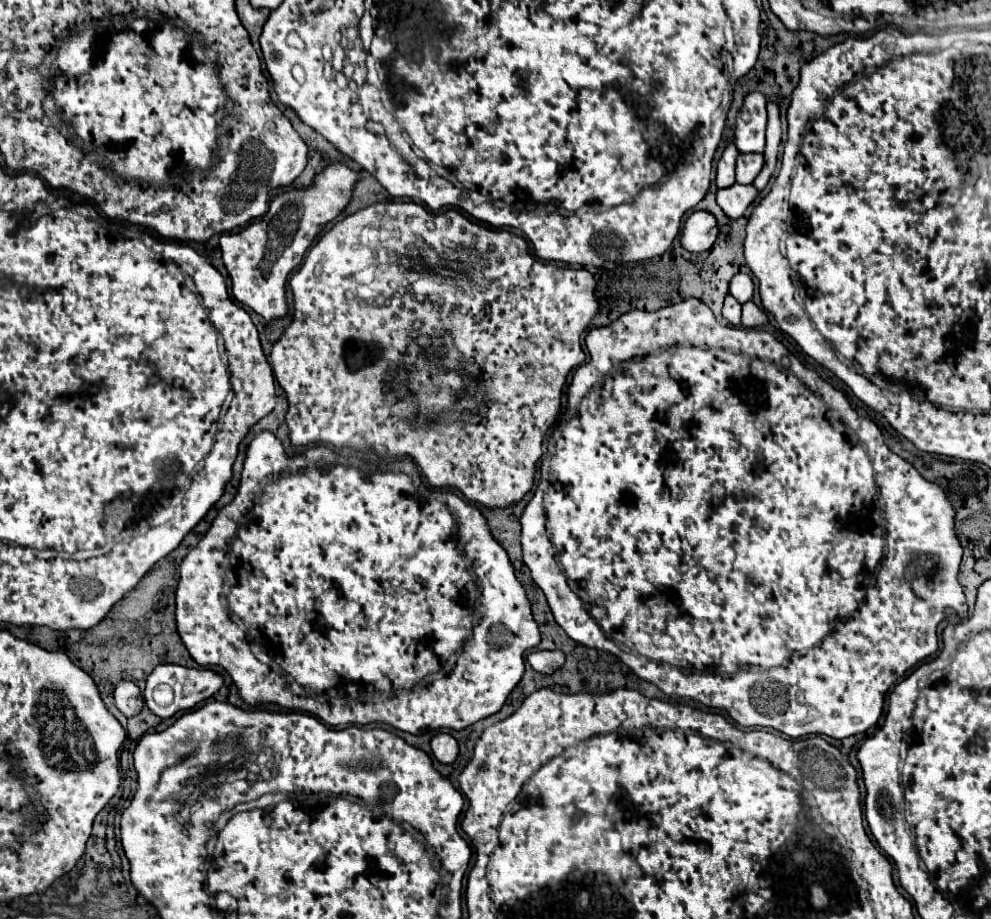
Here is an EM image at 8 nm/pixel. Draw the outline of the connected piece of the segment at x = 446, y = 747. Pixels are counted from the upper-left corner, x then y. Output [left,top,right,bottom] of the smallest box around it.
[431,732,457,764]

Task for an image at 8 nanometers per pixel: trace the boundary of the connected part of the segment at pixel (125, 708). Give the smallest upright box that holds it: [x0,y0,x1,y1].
[113,680,143,718]

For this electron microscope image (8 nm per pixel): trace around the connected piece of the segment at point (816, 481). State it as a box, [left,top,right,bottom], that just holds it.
[519,298,967,740]

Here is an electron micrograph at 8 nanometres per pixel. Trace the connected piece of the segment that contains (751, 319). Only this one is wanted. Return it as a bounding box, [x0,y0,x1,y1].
[741,300,767,328]

